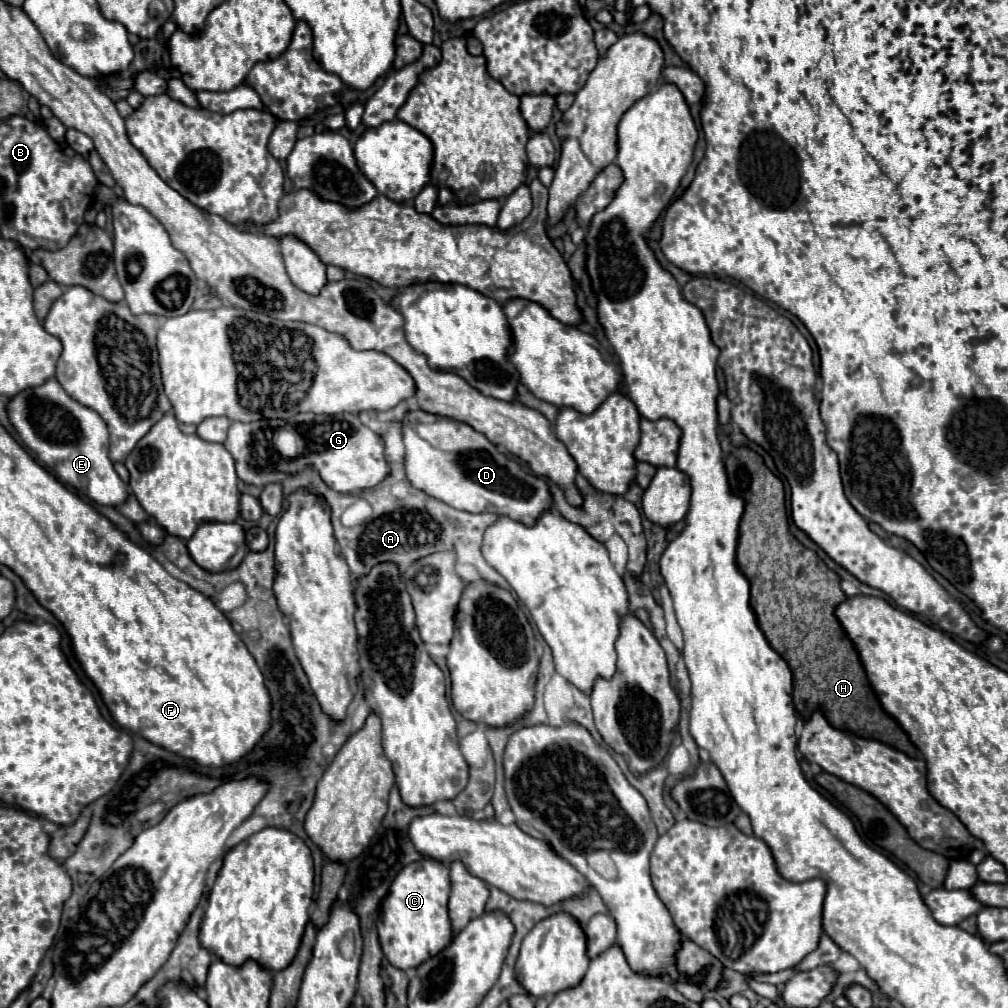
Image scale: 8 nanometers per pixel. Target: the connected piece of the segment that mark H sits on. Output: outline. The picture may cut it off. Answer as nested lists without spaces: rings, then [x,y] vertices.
[[[736,447],[732,455],[726,457],[726,471],[732,493],[744,497],[746,501],[744,517],[740,521],[738,565],[750,579],[750,601],[760,629],[764,631],[772,649],[778,651],[792,669],[792,697],[796,711],[802,715],[802,719],[808,719],[816,709],[822,709],[834,727],[888,743],[910,757],[918,757],[918,749],[902,731],[898,721],[882,709],[874,689],[866,679],[866,671],[860,663],[854,643],[834,615],[836,605],[846,601],[846,595],[840,589],[838,573],[828,569],[812,549],[806,549],[790,533],[784,503],[784,483],[750,447]]]

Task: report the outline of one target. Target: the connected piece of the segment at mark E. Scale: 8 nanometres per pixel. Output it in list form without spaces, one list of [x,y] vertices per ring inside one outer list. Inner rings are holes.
[[[56,379],[40,387],[30,387],[8,401],[10,423],[20,439],[32,449],[42,465],[46,465],[62,483],[72,485],[100,505],[118,507],[128,497],[126,483],[114,471],[108,457],[108,429],[102,417],[74,401]]]

